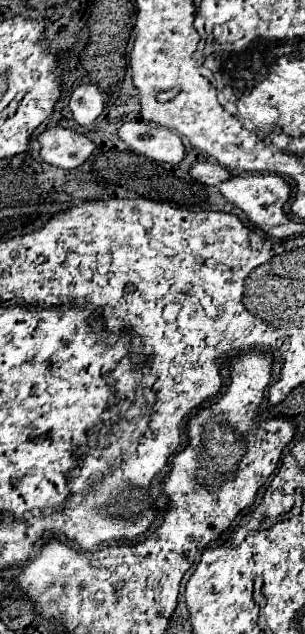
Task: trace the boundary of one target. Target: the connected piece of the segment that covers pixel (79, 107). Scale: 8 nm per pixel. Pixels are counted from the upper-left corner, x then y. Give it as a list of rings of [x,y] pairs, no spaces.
[[[80,83],[70,95],[72,119],[86,131],[98,131],[96,120],[104,109],[103,93],[92,83]]]

